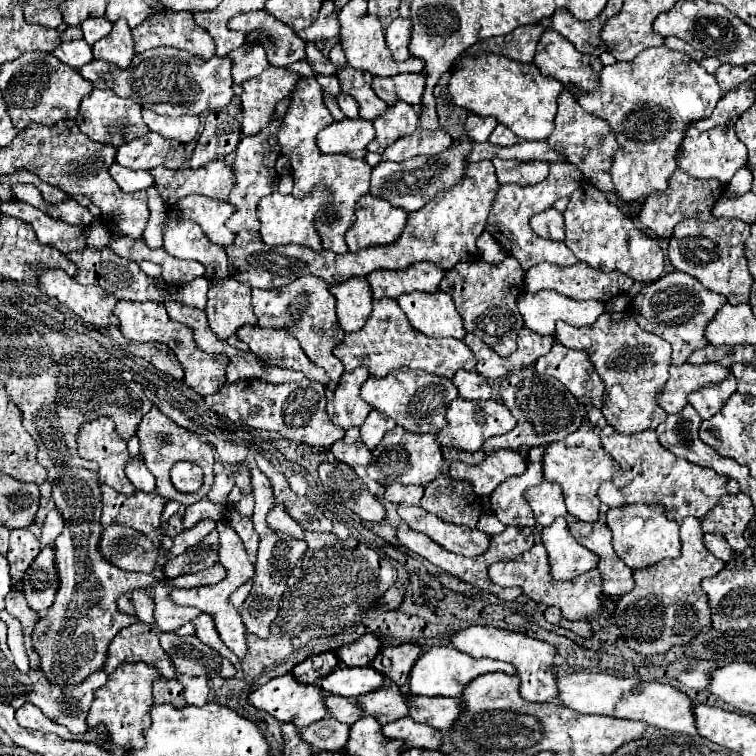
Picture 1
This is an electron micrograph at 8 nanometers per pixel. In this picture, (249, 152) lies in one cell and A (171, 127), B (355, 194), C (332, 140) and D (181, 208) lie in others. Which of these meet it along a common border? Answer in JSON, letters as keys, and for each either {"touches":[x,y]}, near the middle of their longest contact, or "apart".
{"A":"apart","B":{"touches":[277,138]},"C":"apart","D":{"touches":[229,217]}}

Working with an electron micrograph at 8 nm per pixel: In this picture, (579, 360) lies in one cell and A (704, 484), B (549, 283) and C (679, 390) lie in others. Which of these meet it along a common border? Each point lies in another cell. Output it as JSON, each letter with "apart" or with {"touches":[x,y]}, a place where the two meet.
{"A":{"touches":[593,405]},"B":"apart","C":"apart"}

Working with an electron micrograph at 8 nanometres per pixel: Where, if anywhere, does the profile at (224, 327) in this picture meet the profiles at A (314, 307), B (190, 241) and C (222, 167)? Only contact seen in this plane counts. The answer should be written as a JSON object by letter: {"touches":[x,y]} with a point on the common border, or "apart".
{"A":{"touches":[252,307]},"B":{"touches":[220,281]},"C":"apart"}

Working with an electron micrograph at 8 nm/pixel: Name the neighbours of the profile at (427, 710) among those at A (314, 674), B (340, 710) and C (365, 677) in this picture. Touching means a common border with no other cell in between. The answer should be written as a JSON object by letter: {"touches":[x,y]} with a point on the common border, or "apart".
{"A":"apart","B":"apart","C":"apart"}

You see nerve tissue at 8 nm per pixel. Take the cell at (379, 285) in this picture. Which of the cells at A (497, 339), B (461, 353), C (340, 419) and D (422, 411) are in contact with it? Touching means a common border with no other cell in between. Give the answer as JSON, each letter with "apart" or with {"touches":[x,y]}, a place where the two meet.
{"A":{"touches":[440,280]},"B":{"touches":[384,297]},"C":"apart","D":"apart"}

